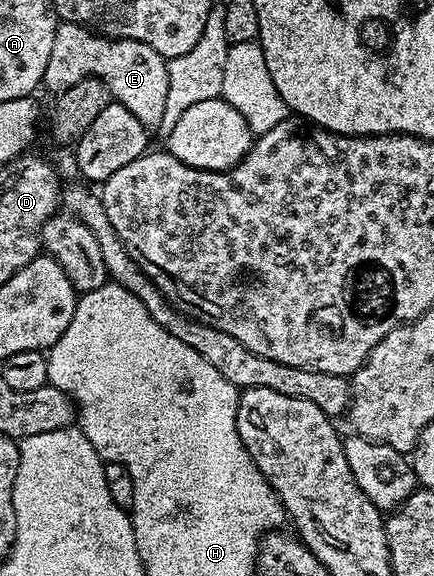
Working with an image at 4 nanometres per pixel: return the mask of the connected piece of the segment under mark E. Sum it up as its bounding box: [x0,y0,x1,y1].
[44,22,168,130]

